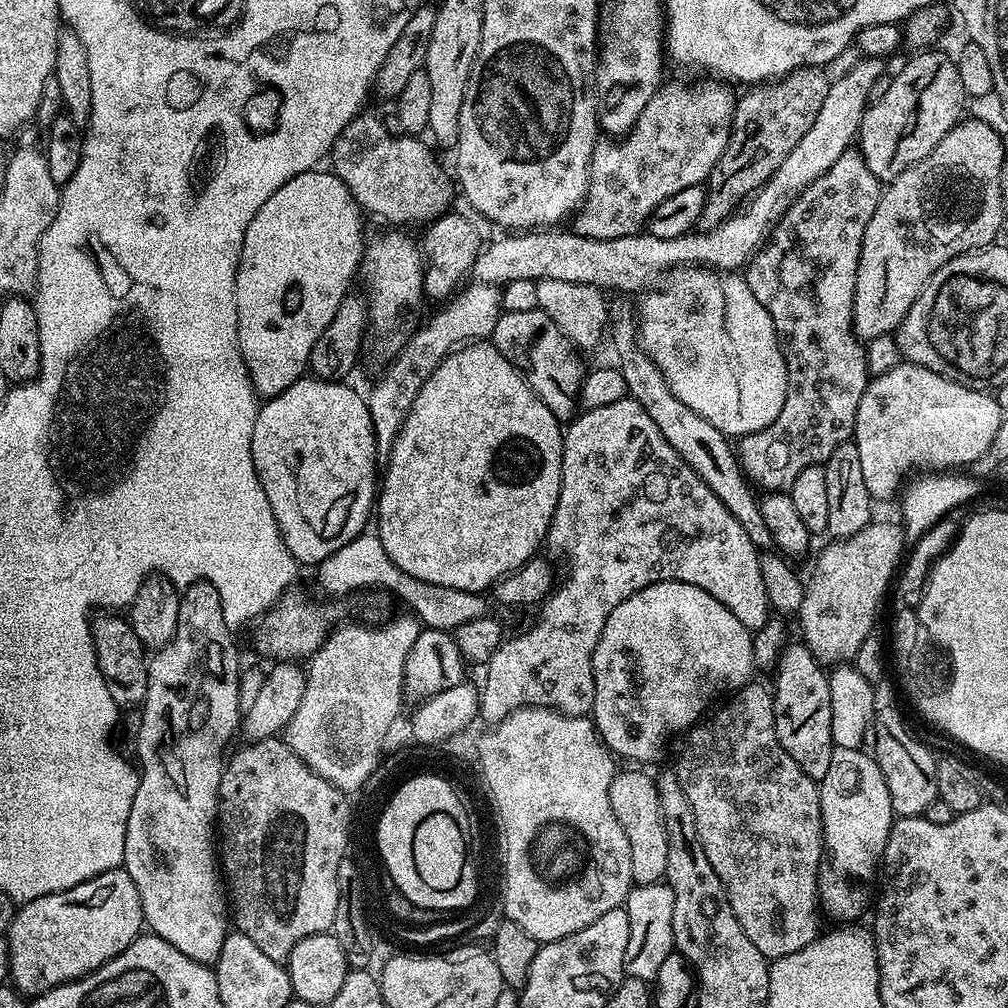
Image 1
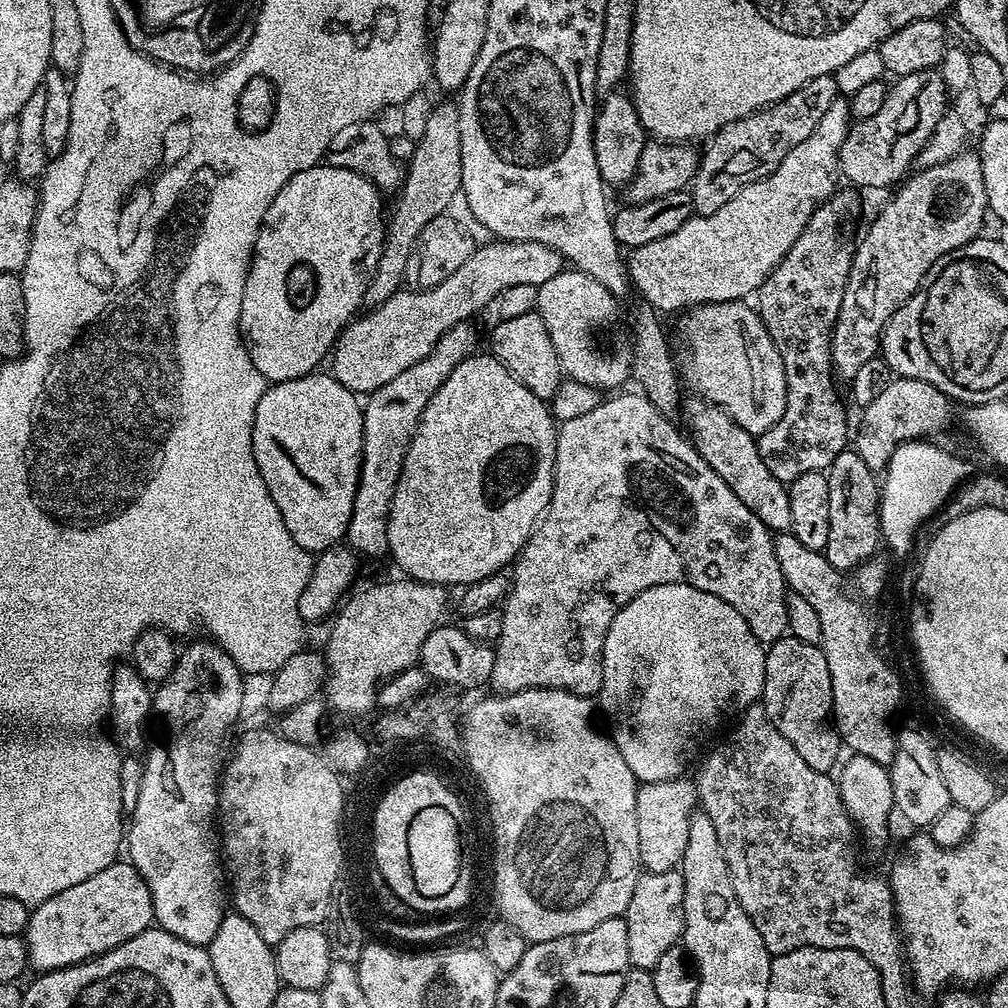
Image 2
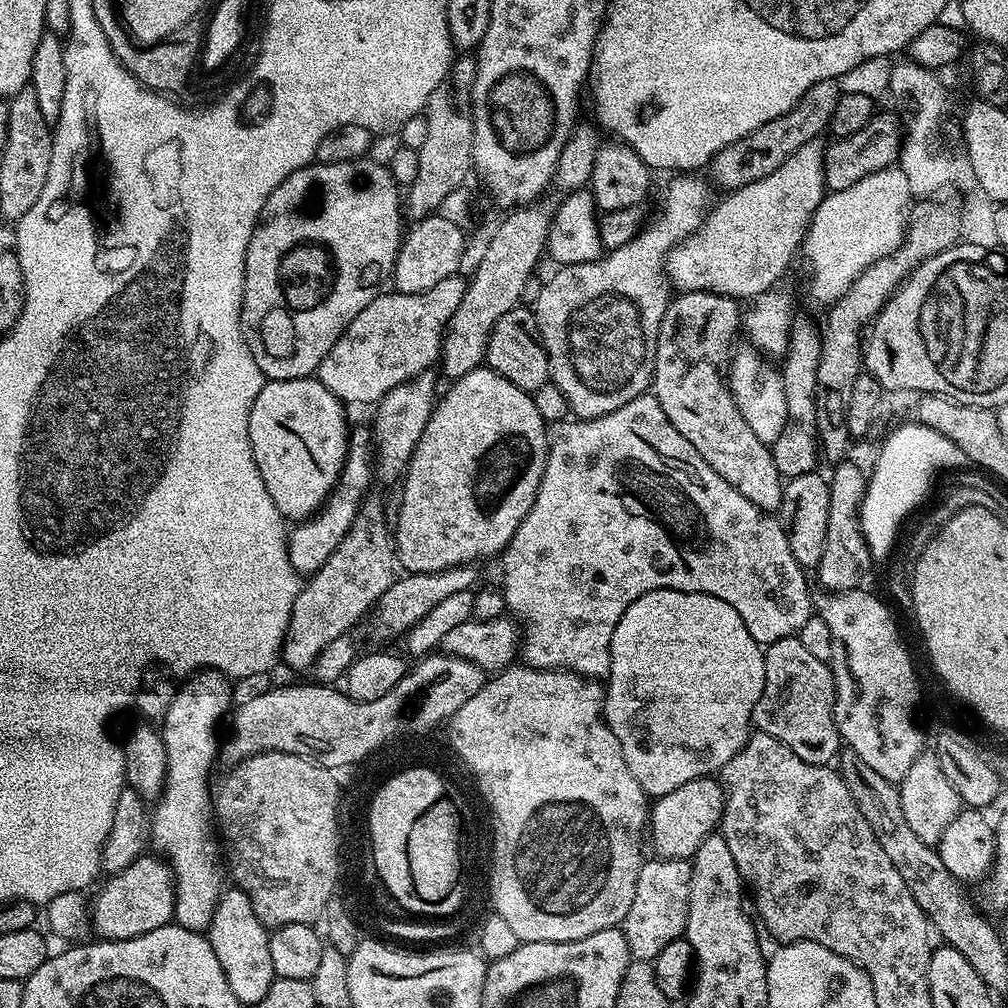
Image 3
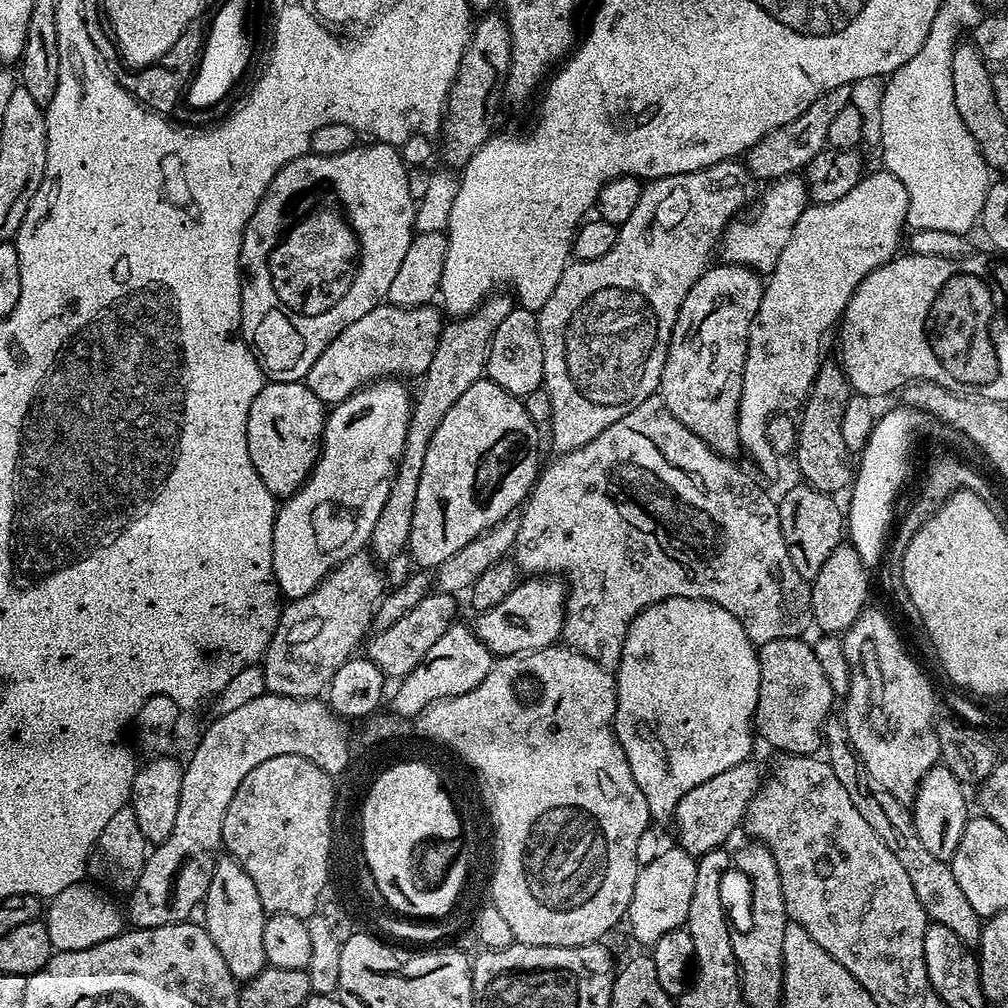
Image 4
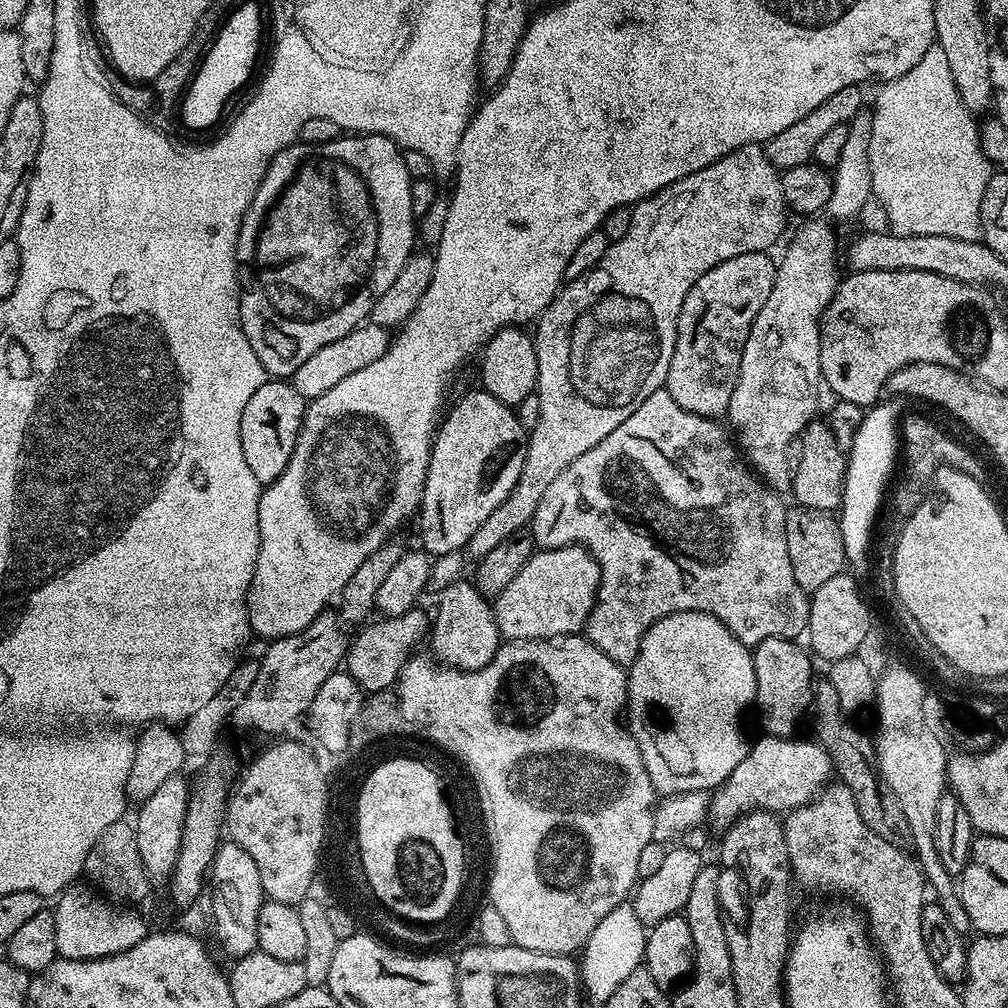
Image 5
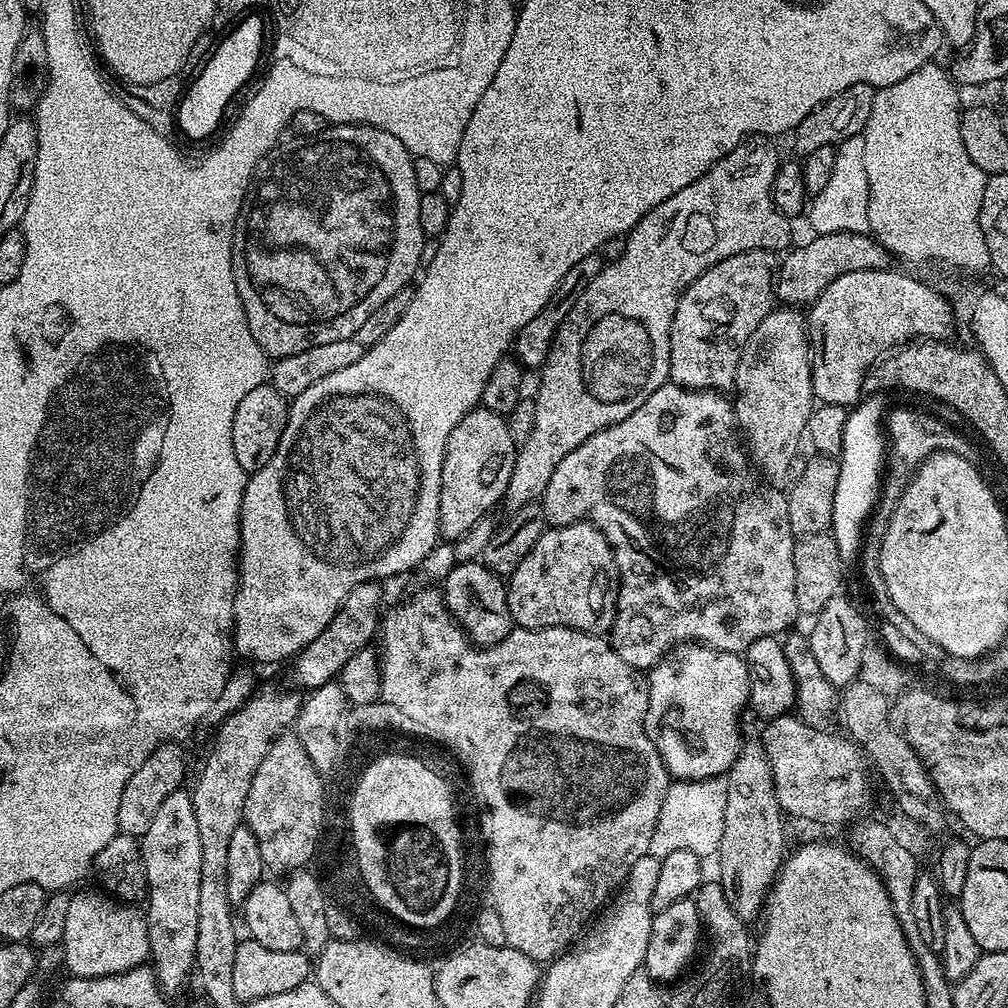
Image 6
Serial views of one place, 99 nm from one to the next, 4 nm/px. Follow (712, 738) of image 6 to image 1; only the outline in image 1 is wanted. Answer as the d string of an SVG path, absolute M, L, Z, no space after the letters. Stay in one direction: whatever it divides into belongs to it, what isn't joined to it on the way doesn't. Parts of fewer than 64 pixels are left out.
M663 580L630 594L626 602L614 606L600 635L596 693L590 713L600 739L617 757L625 756L637 760L637 765L648 766L644 764L659 758L664 743L675 732L687 733L709 711L708 703L719 692L737 692L753 679L752 671L757 671L758 665L752 637L753 633L734 618L730 609L698 586Z

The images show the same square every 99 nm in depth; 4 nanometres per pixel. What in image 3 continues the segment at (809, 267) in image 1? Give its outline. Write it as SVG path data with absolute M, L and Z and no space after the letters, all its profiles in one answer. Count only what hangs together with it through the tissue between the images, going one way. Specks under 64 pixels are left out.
M793 319L791 332L789 334L788 348L782 355L784 368L780 372L782 390L786 394L786 410L788 411L788 421L778 436L776 441L770 445L774 466L778 466L781 477L791 478L798 474L817 471L816 459L821 459L820 438L816 430L816 383L818 382L818 358L820 357L820 333L818 324L812 320Z

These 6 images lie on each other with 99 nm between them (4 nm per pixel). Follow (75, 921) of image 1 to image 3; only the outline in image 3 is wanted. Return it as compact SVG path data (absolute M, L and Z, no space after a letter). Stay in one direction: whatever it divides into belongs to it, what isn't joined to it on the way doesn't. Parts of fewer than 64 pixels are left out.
M143 854L128 868L109 875L96 901L90 904L90 928L102 940L129 940L164 924L173 923L176 914L176 885L172 869L159 855Z

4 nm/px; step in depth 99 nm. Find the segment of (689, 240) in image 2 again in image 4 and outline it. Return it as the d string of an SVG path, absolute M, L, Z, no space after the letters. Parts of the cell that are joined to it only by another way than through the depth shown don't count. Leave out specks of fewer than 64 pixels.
M800 174L783 176L780 180L771 181L767 185L764 197L760 200L760 209L753 220L740 220L734 218L724 229L718 245L718 252L723 263L740 264L744 268L751 268L754 272L768 274L778 262L782 250L790 241L791 231L804 208L810 204L808 199L808 186Z

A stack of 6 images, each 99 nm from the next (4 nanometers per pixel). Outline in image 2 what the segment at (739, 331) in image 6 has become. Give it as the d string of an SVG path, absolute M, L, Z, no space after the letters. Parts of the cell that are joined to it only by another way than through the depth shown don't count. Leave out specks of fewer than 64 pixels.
M699 398L685 399L682 404L682 412L688 415L688 424L692 427L690 439L696 446L696 453L708 463L738 494L742 502L757 516L764 525L773 533L787 532L792 527L790 522L790 498L785 481L774 478L762 462L762 454L756 445L757 437L753 433L742 430L738 422L734 422L716 404L710 404L707 400Z

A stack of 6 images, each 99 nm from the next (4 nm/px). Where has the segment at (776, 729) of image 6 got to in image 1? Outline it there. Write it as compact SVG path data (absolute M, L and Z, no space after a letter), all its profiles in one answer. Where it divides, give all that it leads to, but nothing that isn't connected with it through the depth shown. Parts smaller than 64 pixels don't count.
M617 771L614 782L610 782L610 806L618 822L622 822L622 830L626 830L626 838L630 841L633 881L636 884L659 884L664 880L668 853L668 839L660 795L656 789L655 779L644 773L647 771L636 771L640 772Z

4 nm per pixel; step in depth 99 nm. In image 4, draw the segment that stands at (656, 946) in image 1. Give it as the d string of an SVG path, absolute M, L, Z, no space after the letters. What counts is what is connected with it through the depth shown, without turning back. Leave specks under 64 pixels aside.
M668 846L654 862L639 865L626 917L626 925L638 943L654 945L662 934L670 934L670 930L687 925L690 901L694 899L694 881L698 878L696 862L697 857L691 856L685 848Z

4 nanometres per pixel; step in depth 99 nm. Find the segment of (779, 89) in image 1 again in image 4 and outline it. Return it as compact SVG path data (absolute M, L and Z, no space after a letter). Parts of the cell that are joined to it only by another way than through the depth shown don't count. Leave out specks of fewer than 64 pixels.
M838 86L826 94L819 96L805 112L798 114L794 122L786 122L786 126L778 126L770 130L746 153L746 167L749 177L756 176L763 182L780 180L783 176L791 176L808 167L808 164L819 152L825 151L830 122L838 110L849 104L852 89L849 86Z

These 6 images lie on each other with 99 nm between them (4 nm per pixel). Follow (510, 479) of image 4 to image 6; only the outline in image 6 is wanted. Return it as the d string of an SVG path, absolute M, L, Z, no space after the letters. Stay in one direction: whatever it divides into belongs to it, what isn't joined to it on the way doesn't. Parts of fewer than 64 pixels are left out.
M482 406L468 412L454 426L450 438L444 447L442 462L442 486L438 502L440 535L445 541L454 542L474 522L489 515L495 504L499 505L504 498L504 491L510 482L514 470L518 445L510 438L507 419Z

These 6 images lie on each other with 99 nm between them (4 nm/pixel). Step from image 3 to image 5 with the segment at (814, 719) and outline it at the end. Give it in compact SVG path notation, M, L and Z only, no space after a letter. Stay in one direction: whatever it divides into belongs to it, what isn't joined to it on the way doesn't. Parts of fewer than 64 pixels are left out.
M766 638L751 649L756 683L754 708L760 711L760 724L770 736L791 737L800 719L807 712L809 715L814 704L813 657L807 651L804 653L798 645L796 640Z

